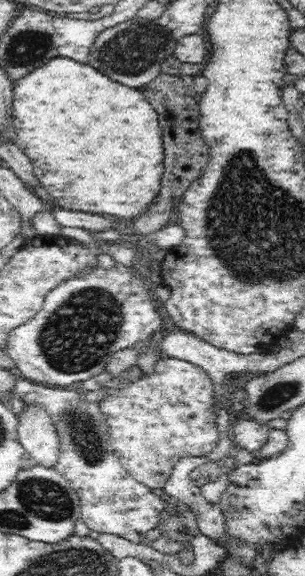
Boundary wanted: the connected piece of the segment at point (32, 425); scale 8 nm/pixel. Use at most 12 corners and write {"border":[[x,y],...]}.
{"border":[[47,412],[19,413],[19,444],[39,465],[53,468],[60,438]]}

